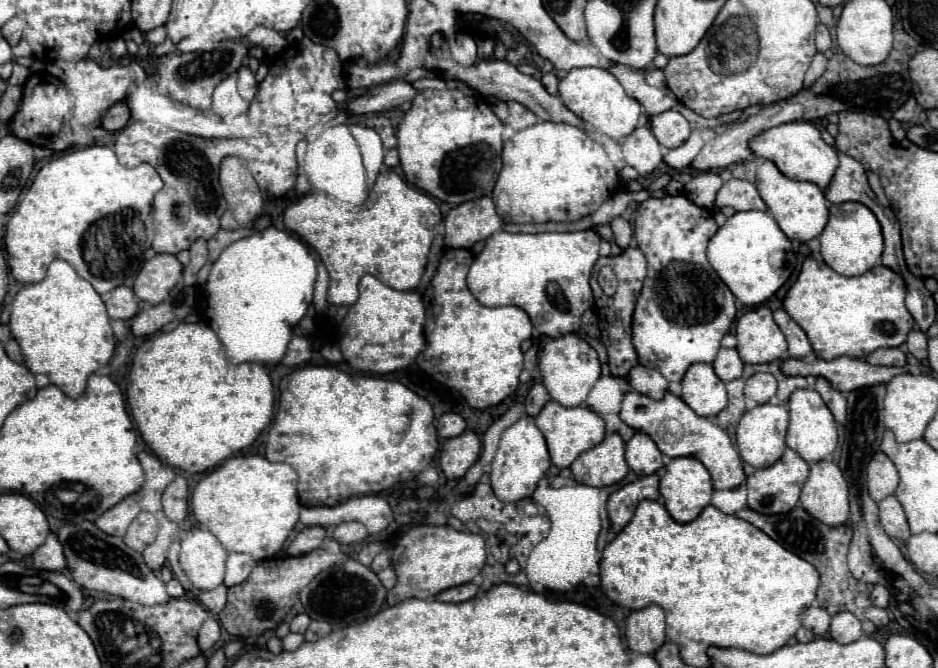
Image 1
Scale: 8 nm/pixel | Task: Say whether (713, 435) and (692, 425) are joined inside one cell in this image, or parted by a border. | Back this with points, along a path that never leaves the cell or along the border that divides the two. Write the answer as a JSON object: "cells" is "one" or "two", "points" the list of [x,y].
{"cells":"one","points":[[709,431]]}

